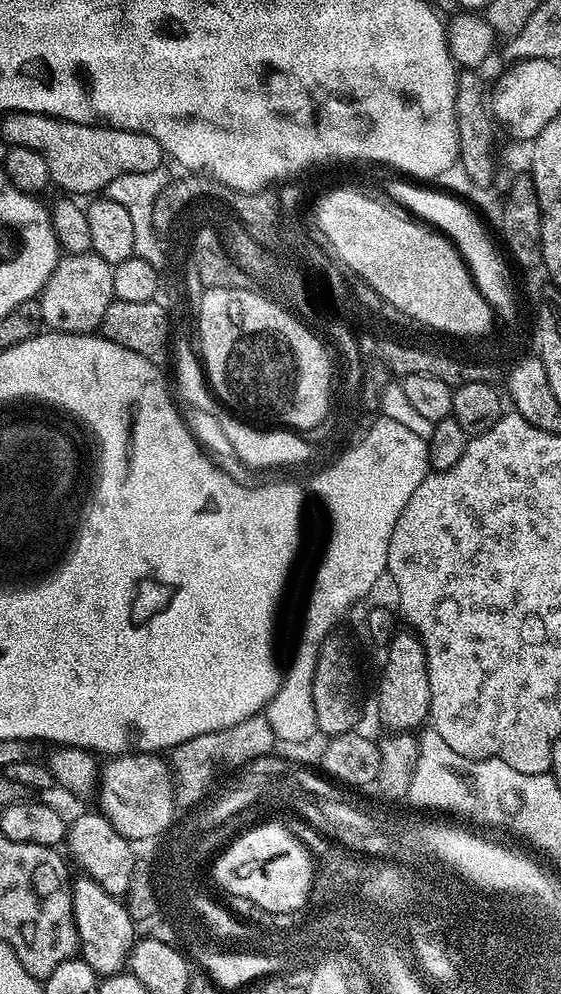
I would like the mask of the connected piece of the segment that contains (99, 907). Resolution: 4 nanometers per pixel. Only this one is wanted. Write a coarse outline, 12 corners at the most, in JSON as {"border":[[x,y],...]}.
{"border":[[72,880],[79,955],[105,978],[138,935],[127,908],[98,882]]}

